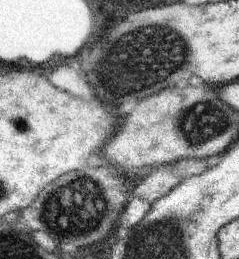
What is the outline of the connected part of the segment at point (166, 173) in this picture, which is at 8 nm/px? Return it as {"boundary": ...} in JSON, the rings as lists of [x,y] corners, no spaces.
{"boundary":[[[157,167],[134,188],[132,195],[152,204],[158,198],[170,193],[182,180],[183,178],[176,175],[176,172],[171,172],[169,167]]]}

